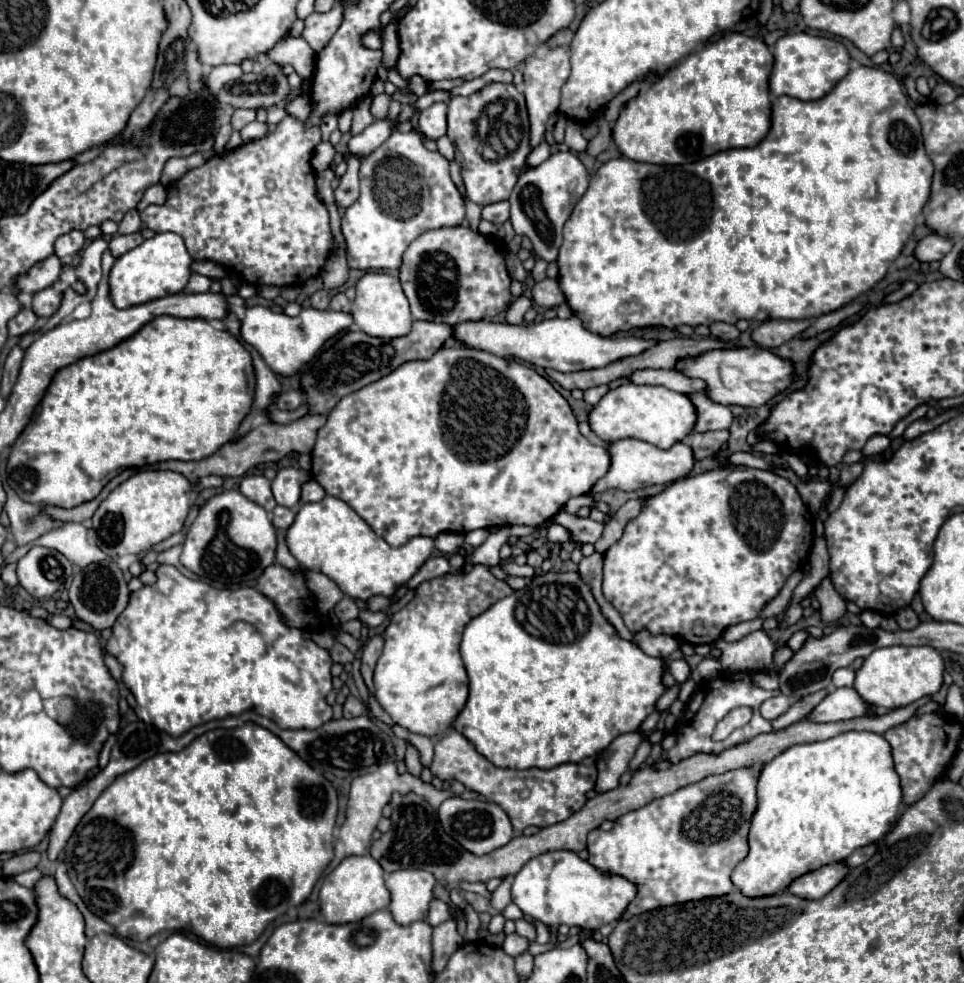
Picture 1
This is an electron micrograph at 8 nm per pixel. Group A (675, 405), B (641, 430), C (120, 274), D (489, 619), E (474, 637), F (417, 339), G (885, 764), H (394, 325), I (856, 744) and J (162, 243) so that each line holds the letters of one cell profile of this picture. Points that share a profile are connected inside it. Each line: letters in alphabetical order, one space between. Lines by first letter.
A B
C J
D E
F
G I
H

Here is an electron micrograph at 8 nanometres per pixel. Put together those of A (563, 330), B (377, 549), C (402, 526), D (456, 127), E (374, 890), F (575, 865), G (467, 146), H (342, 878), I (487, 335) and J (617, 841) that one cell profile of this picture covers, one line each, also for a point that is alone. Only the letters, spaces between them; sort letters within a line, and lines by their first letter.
A I
B
C
D G
E H
F
J

